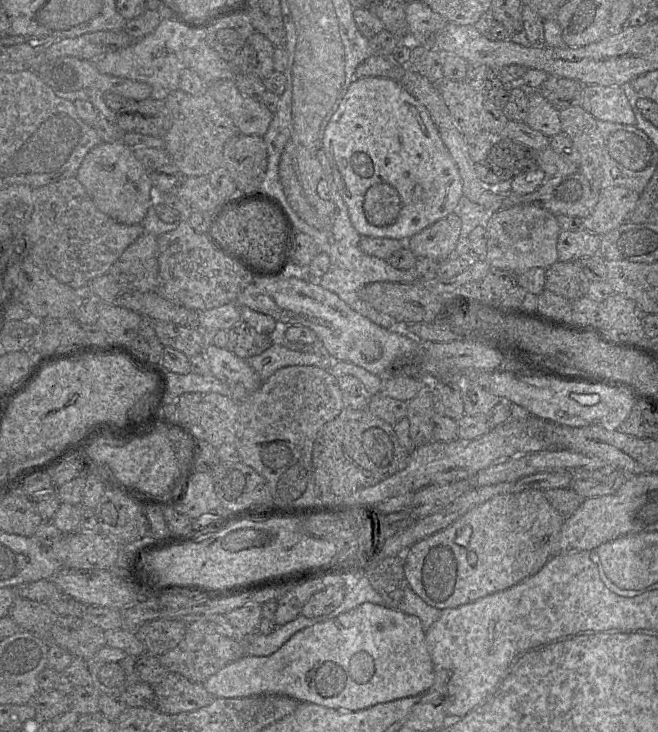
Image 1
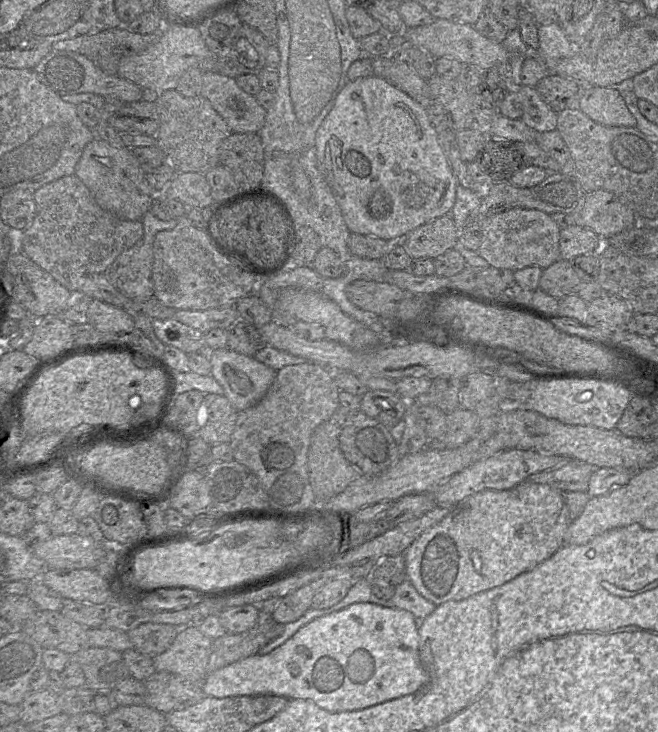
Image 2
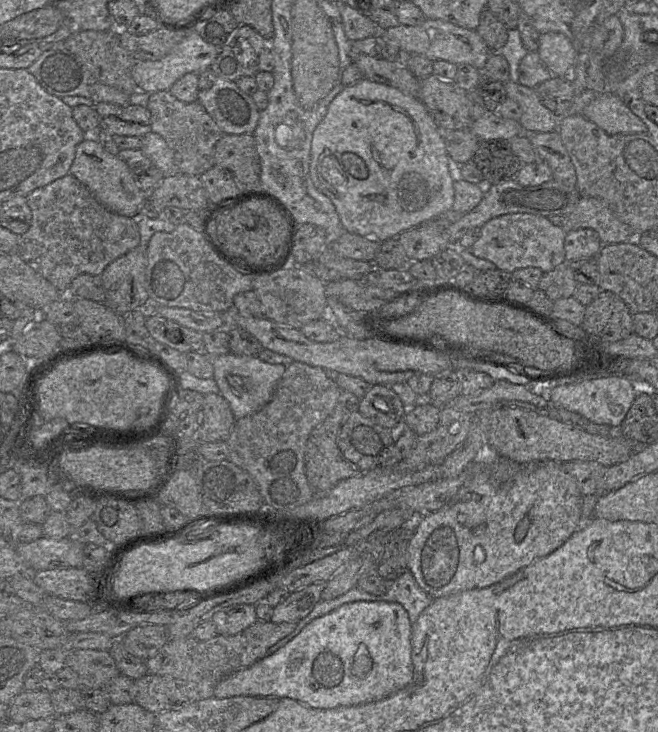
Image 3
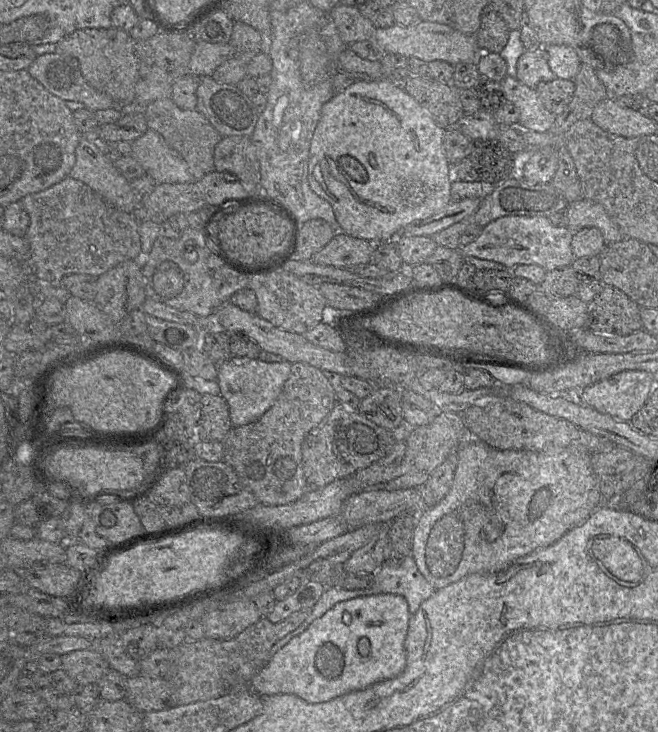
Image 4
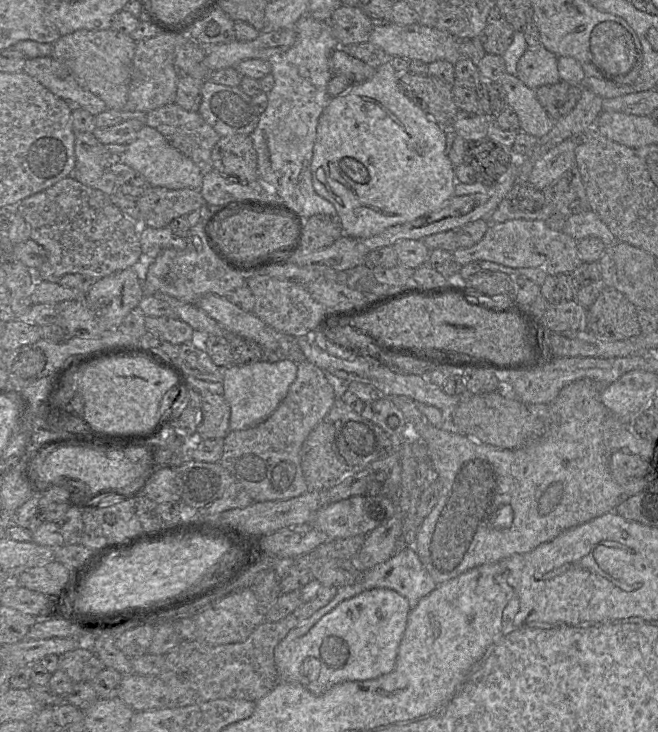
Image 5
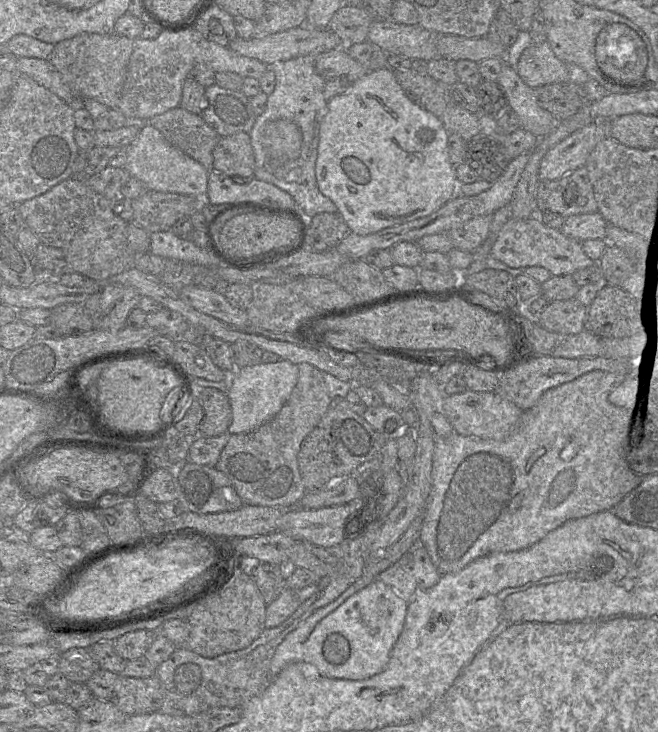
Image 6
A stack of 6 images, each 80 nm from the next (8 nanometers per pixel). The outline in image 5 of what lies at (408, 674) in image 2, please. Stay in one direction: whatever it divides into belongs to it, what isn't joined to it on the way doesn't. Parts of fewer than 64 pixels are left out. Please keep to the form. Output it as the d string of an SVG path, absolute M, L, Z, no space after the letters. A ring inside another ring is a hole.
M390 588L366 590L343 600L325 614L305 635L290 643L288 657L285 657L277 666L279 681L296 682L314 694L322 694L341 682L369 680L391 672L396 665L409 612L408 600Z

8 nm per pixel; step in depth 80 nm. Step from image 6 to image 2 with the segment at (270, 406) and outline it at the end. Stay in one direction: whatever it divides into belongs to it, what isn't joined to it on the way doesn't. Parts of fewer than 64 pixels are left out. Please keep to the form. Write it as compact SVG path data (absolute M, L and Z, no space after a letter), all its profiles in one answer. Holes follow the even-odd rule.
M227 348L208 351L208 357L211 375L222 386L224 396L237 411L245 410L259 402L272 385L277 373L253 356L239 354Z

